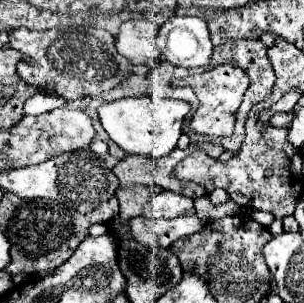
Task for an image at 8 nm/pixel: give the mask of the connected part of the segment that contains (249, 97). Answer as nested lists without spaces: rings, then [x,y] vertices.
[[[242,39],[242,41],[226,41],[224,45],[218,45],[218,47],[216,47],[210,67],[220,65],[220,63],[234,63],[234,65],[238,65],[238,67],[244,69],[246,75],[250,77],[250,81],[252,81],[250,87],[252,87],[252,89],[246,89],[246,93],[244,93],[244,101],[242,101],[242,105],[240,105],[240,109],[238,109],[238,115],[236,115],[235,133],[233,133],[231,137],[226,138],[204,136],[204,141],[211,141],[215,144],[222,145],[224,149],[232,151],[234,155],[240,151],[242,141],[244,141],[244,123],[246,123],[248,111],[252,109],[252,105],[256,105],[258,101],[262,101],[262,99],[268,97],[268,93],[270,93],[270,89],[274,87],[274,81],[276,81],[274,71],[272,71],[272,65],[270,65],[270,61],[268,61],[268,57],[266,57],[266,49],[268,49],[268,47],[266,47],[262,41],[258,41],[258,39],[252,39],[252,41],[246,41],[246,39]]]

